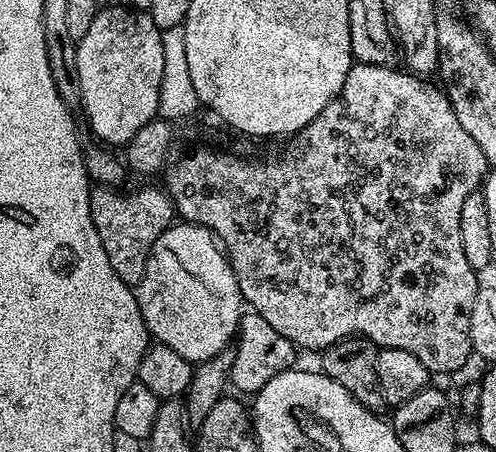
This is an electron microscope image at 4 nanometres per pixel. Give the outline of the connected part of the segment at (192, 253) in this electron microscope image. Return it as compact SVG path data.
M192 222L170 224L163 234L159 234L159 238L155 238L155 246L151 246L143 278L135 285L135 291L139 310L143 314L143 322L150 337L156 343L171 346L171 350L175 350L179 358L188 360L190 364L196 366L204 360L215 358L219 350L234 343L237 325L243 315L241 291L239 282L235 282L235 274L229 265L228 256L209 228Z

